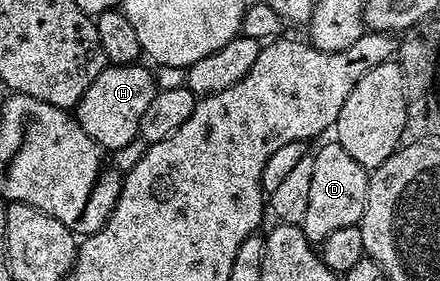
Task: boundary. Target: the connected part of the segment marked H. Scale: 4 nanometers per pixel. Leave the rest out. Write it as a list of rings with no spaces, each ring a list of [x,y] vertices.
[[[140,62],[106,65],[103,73],[99,73],[99,77],[87,85],[87,93],[83,93],[76,105],[78,125],[106,152],[123,149],[123,145],[131,145],[131,141],[138,139],[141,134],[139,121],[143,121],[147,105],[151,105],[158,93],[158,84],[153,84],[148,69],[141,66]]]

